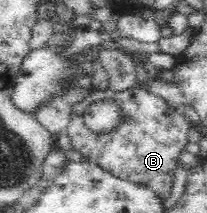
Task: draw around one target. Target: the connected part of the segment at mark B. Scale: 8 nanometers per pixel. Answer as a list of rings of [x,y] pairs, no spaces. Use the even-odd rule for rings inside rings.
[[[130,88],[123,92],[106,89],[92,91],[83,102],[73,107],[70,123],[65,128],[74,150],[78,150],[89,161],[102,165],[112,171],[115,176],[137,184],[144,184],[155,190],[160,197],[171,196],[173,178],[178,166],[178,156],[188,143],[189,120],[181,110],[167,104],[162,97],[150,92],[147,88]],[[96,102],[114,102],[120,110],[120,122],[114,130],[105,133],[92,132],[86,127],[85,116],[87,109]]]

